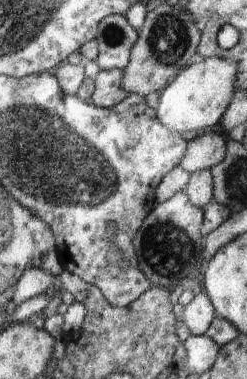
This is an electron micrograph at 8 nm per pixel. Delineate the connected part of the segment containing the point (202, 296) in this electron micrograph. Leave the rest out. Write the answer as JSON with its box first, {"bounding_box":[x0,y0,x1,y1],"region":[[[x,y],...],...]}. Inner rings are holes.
{"bounding_box":[179,290,216,336],"region":[[[200,290],[197,291],[194,300],[191,300],[187,307],[179,311],[181,320],[188,328],[191,336],[205,335],[205,332],[210,328],[211,322],[213,322],[213,318],[216,316],[207,294]]]}

